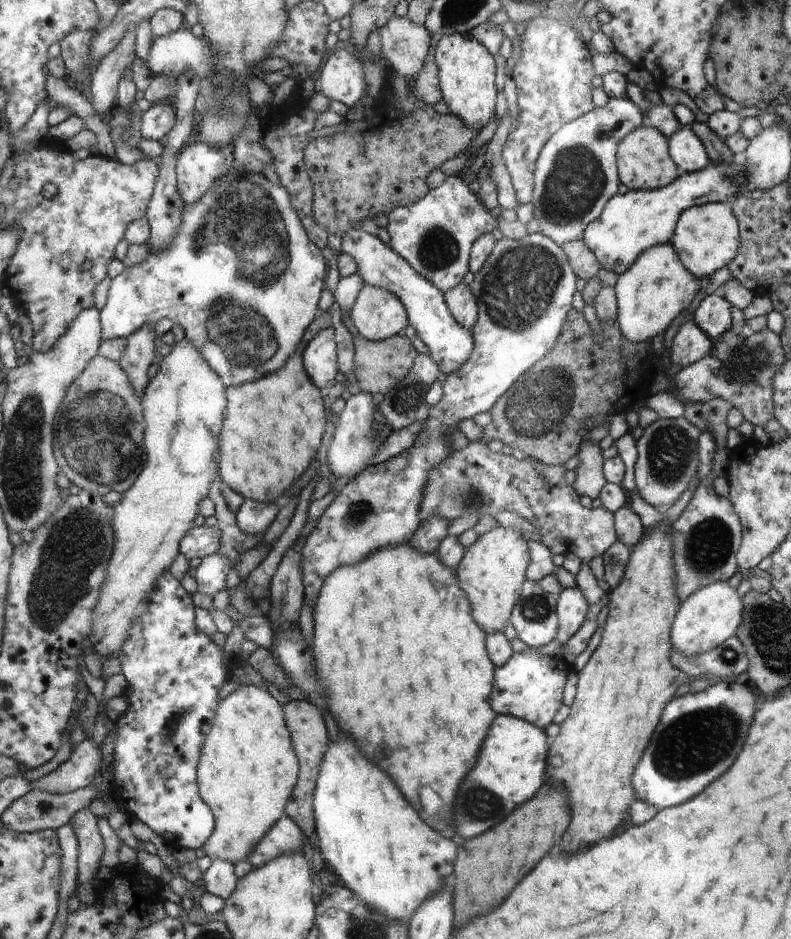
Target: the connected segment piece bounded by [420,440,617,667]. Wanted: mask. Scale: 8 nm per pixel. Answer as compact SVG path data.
M472 441L464 449L456 449L444 462L440 462L430 474L424 486L420 502L420 518L440 516L452 522L464 516L468 508L482 509L482 513L494 516L495 512L508 510L516 512L534 526L541 542L552 555L574 554L580 558L580 569L576 584L588 601L587 620L578 634L562 646L563 661L570 667L574 660L586 650L588 641L597 629L598 615L609 601L609 592L600 588L600 581L590 570L590 562L602 556L613 542L617 541L612 512L605 508L584 507L575 488L564 479L565 470L560 466L538 466L531 458L516 460L512 455L494 452L485 442Z

